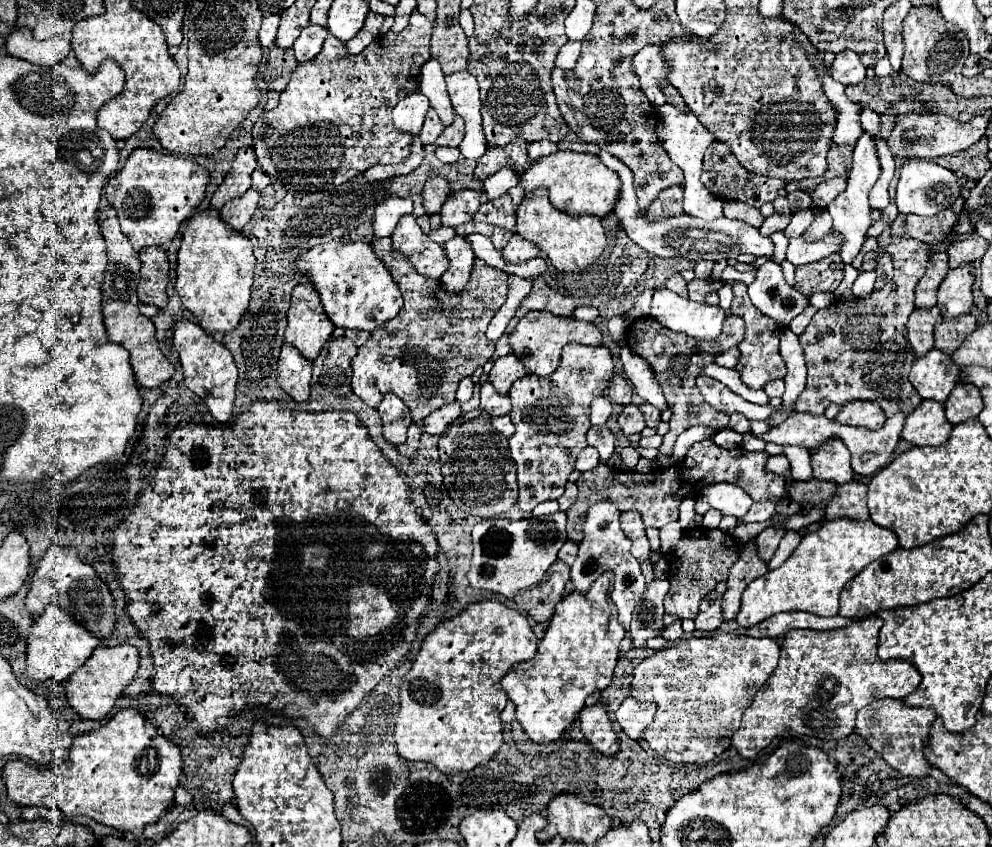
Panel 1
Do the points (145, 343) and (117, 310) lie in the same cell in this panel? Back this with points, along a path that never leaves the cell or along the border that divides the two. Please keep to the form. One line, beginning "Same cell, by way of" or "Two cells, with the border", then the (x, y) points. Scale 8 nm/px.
Same cell, by way of (130, 329)

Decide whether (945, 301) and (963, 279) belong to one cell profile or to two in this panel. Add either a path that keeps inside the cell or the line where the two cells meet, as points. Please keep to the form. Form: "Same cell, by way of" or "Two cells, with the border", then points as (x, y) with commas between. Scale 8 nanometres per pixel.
Same cell, by way of (953, 289)

